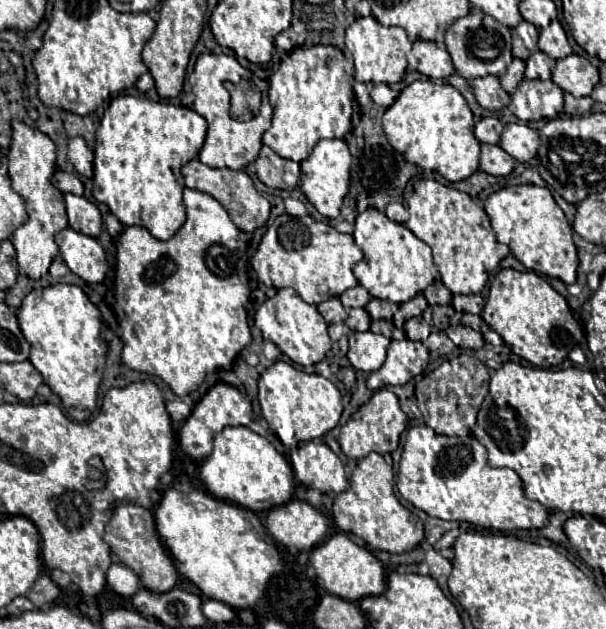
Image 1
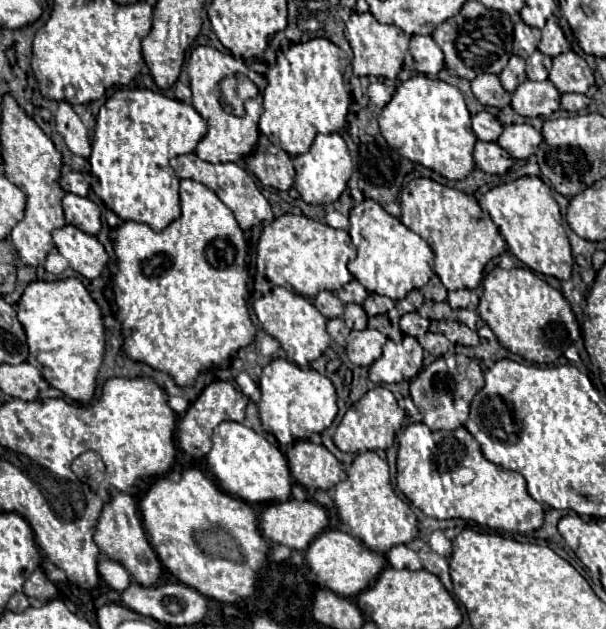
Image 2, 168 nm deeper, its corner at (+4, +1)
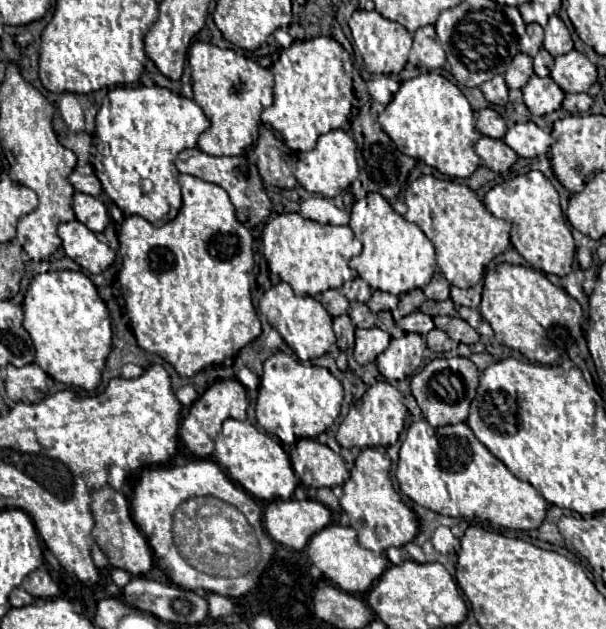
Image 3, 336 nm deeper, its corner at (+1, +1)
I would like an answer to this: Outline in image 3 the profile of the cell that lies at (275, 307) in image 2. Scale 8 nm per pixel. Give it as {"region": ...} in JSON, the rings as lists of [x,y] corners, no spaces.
{"region":[[[286,282],[272,286],[262,296],[258,310],[280,332],[284,342],[296,352],[296,356],[302,362],[324,356],[328,352],[328,348],[336,342],[336,336],[334,336],[334,330],[332,330],[332,316],[326,312],[326,308],[312,296],[296,296],[292,286],[286,284]]]}

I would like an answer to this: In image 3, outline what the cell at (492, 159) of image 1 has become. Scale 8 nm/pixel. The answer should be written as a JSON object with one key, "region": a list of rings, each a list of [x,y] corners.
{"region":[[[482,136],[474,144],[474,152],[494,172],[506,172],[518,160],[516,152],[512,152],[512,148],[508,148],[502,140],[494,140],[494,138],[486,138],[486,136]]]}

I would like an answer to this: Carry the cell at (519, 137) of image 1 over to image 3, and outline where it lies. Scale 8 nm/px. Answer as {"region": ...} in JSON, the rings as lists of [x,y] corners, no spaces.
{"region":[[[522,122],[522,124],[510,126],[502,140],[518,156],[524,156],[524,158],[542,156],[554,144],[554,138],[548,132],[544,132],[540,126],[536,126],[534,122]]]}

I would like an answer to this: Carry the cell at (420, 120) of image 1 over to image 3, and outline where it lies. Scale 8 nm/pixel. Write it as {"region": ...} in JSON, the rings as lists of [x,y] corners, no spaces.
{"region":[[[426,72],[402,82],[378,122],[400,152],[426,162],[450,178],[468,178],[480,166],[474,144],[482,134],[476,128],[474,112],[462,90],[440,74]]]}

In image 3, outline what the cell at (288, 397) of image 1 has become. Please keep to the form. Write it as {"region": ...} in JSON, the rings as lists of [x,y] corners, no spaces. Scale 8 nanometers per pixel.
{"region":[[[276,352],[264,362],[256,400],[256,420],[260,428],[284,444],[292,444],[300,438],[316,438],[338,418],[342,396],[342,384],[326,368],[304,366],[292,356]]]}

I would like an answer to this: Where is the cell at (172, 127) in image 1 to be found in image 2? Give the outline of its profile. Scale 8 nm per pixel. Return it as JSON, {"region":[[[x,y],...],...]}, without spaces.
{"region":[[[145,88],[117,90],[99,110],[91,164],[91,190],[121,220],[143,222],[155,232],[181,216],[179,178],[169,160],[191,154],[207,132],[207,122],[185,102]]]}

